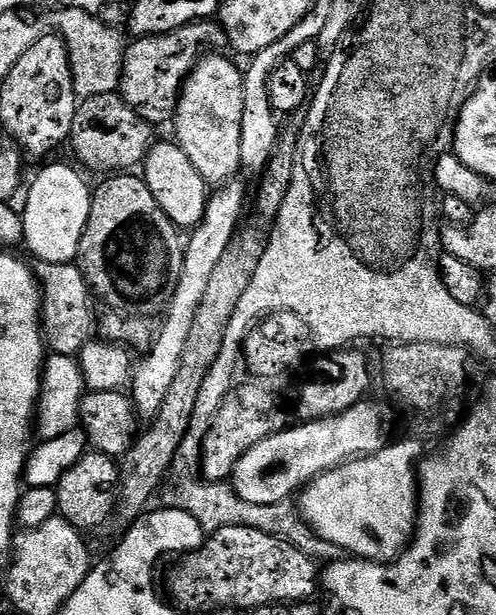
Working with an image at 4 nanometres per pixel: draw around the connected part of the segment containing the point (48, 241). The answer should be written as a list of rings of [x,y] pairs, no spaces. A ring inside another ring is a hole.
[[[53,163],[50,167],[45,167],[41,172],[38,173],[37,176],[33,179],[33,184],[29,187],[29,196],[25,199],[25,209],[23,208],[23,218],[25,222],[25,235],[24,235],[24,246],[29,246],[29,251],[34,255],[34,260],[43,262],[43,263],[71,263],[74,262],[77,258],[77,254],[79,253],[79,241],[83,237],[83,233],[85,232],[85,226],[87,225],[87,221],[89,220],[89,214],[91,213],[91,201],[93,200],[91,194],[91,187],[88,187],[85,184],[85,179],[80,175],[79,172],[76,171],[78,168],[76,166],[68,167],[65,163]]]

